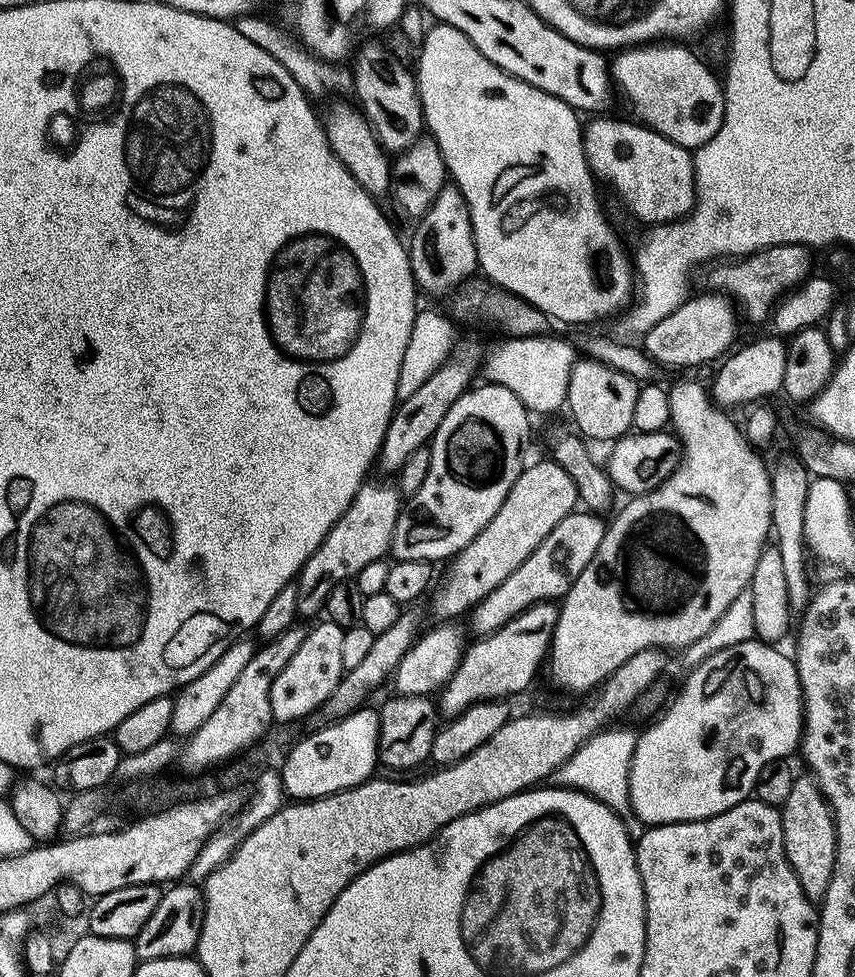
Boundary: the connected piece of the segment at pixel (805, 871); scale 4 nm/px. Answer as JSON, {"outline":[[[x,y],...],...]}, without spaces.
{"outline":[[[808,774],[797,775],[790,789],[790,796],[786,798],[780,808],[782,818],[782,838],[786,858],[802,886],[802,890],[813,902],[823,901],[826,886],[832,881],[834,858],[836,857],[836,822],[832,818],[832,811],[826,798],[820,792],[816,781]]]}

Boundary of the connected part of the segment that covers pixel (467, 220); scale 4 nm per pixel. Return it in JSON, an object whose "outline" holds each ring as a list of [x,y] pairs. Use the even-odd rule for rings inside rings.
{"outline":[[[446,186],[434,198],[430,210],[425,216],[419,217],[416,233],[410,240],[410,259],[412,261],[412,276],[416,279],[416,287],[421,293],[429,292],[432,296],[451,294],[466,280],[471,280],[477,275],[478,265],[476,263],[476,239],[472,229],[470,210],[466,206],[466,198],[455,186]]]}

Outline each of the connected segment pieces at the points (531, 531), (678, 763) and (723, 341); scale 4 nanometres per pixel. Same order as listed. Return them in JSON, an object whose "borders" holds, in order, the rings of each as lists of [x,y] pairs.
{"borders":[[[[543,458],[537,464],[529,463],[521,470],[520,477],[510,487],[510,492],[506,494],[505,501],[499,506],[498,512],[494,514],[489,524],[481,530],[474,539],[465,546],[451,561],[452,569],[448,572],[448,577],[444,580],[444,585],[440,589],[435,589],[436,597],[432,600],[432,612],[440,622],[452,622],[465,612],[471,613],[473,608],[480,600],[486,598],[500,583],[506,581],[506,578],[518,570],[527,558],[534,553],[534,550],[547,535],[572,512],[577,511],[578,501],[576,498],[576,484],[550,458]]],[[[755,638],[746,642],[738,642],[734,646],[726,646],[714,654],[710,654],[702,663],[691,669],[692,673],[684,680],[676,701],[661,714],[643,733],[636,737],[634,754],[630,762],[630,778],[628,779],[628,800],[632,803],[634,814],[639,818],[641,825],[655,826],[657,824],[679,824],[682,820],[705,820],[714,814],[722,814],[738,802],[749,799],[753,795],[759,772],[767,763],[791,757],[800,747],[800,735],[804,733],[804,699],[798,682],[798,670],[795,659],[784,652],[779,652],[779,647],[766,644],[763,640]]],[[[715,290],[707,291],[706,294],[693,295],[685,300],[682,306],[678,306],[678,310],[666,314],[666,318],[662,318],[642,336],[644,351],[657,365],[664,367],[665,364],[668,368],[696,368],[699,364],[710,363],[711,360],[719,361],[737,343],[737,305]]]]}

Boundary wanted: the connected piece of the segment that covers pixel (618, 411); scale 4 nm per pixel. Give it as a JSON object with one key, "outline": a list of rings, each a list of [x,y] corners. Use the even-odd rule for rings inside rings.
{"outline":[[[577,359],[572,365],[566,403],[566,408],[572,411],[572,420],[576,423],[575,431],[589,441],[615,442],[621,436],[629,435],[633,431],[634,406],[637,405],[640,389],[641,385],[634,378],[602,362]]]}

